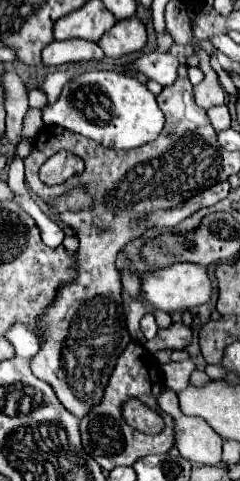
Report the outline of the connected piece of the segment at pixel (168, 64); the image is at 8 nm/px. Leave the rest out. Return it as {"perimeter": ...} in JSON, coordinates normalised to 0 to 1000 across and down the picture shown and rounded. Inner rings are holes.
{"perimeter":[[[633,106],[617,114],[592,114],[567,131],[558,143],[592,148],[617,164],[658,168],[667,177],[717,177],[742,160],[733,143],[742,143],[742,123],[692,110],[658,110]]]}

